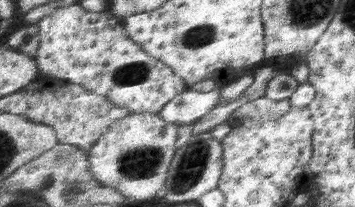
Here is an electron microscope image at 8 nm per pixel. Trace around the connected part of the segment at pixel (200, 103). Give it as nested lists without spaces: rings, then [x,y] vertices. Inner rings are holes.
[[[220,87],[209,92],[199,92],[193,89],[176,96],[159,113],[168,122],[180,124],[187,129],[195,124],[207,112],[210,112],[220,100]]]

